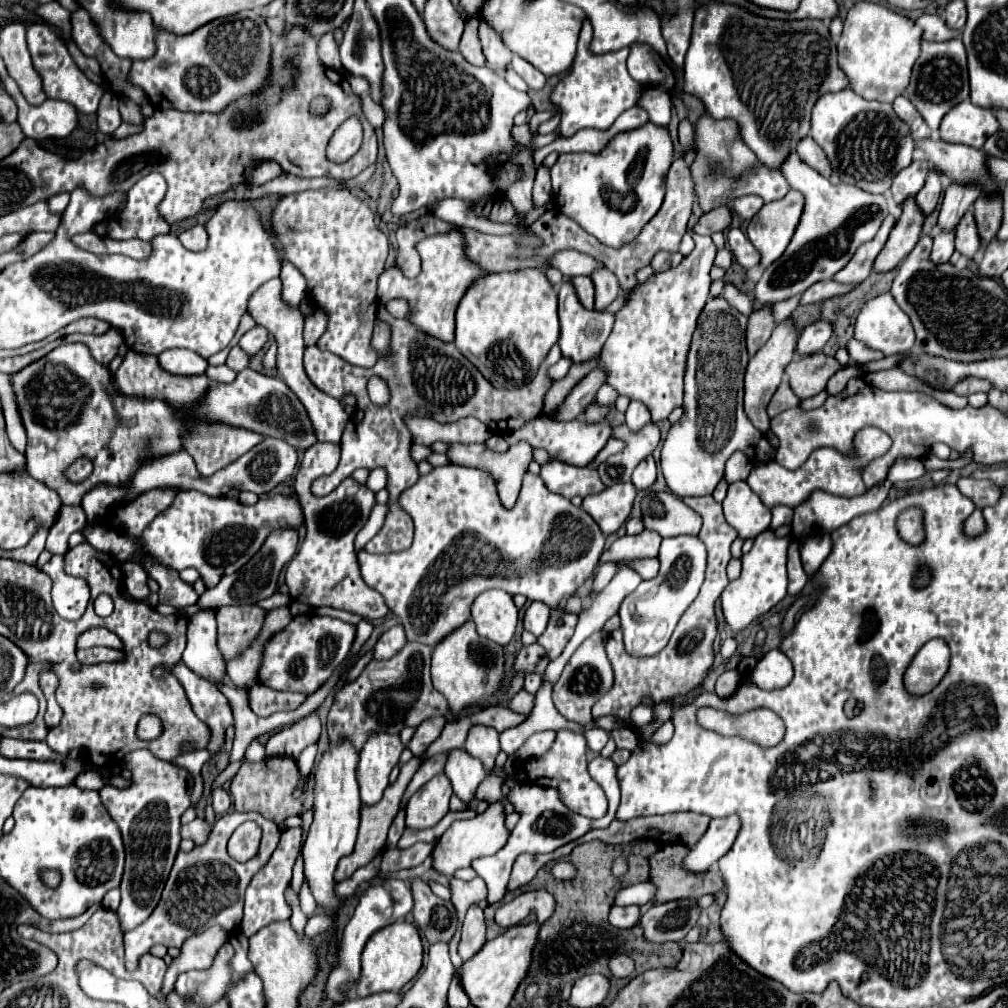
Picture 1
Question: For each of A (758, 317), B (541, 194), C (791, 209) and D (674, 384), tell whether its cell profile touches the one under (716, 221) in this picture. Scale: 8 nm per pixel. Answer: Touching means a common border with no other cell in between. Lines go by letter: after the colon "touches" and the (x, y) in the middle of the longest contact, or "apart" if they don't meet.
A: apart
B: apart
C: apart
D: touches (701, 234)

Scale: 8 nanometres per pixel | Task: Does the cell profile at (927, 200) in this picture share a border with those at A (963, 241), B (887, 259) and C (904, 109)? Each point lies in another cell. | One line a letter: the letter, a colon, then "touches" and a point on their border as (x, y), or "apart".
A: apart
B: touches (919, 207)
C: apart

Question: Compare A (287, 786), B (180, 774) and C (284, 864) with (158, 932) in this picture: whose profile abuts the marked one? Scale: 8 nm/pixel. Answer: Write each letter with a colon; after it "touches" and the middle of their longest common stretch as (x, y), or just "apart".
A: touches (261, 815)
B: touches (160, 895)
C: touches (253, 876)

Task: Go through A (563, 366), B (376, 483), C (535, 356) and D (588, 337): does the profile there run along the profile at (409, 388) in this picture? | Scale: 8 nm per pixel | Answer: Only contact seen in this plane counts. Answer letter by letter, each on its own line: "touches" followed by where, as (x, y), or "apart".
A: touches (550, 367)
B: touches (386, 472)
C: touches (519, 386)
D: touches (560, 349)

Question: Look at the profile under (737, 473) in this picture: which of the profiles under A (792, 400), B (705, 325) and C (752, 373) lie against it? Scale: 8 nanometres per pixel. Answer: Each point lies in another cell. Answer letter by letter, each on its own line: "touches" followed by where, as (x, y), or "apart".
A: apart
B: touches (731, 456)
C: apart

